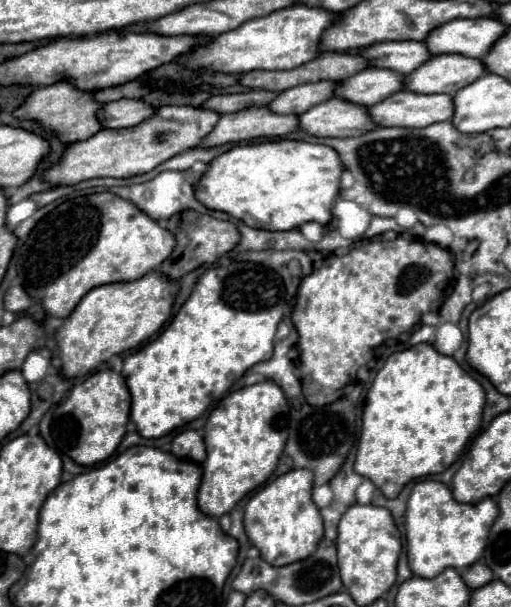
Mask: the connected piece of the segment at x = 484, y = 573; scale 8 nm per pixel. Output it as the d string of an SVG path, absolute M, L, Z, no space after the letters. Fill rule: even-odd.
M476 562L474 566L468 566L468 568L462 568L460 570L464 582L474 590L474 588L480 588L484 586L486 582L492 582L494 580L494 574L492 570L484 564L484 562Z

